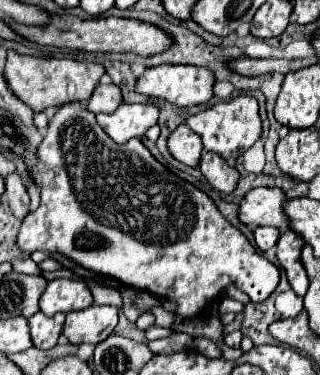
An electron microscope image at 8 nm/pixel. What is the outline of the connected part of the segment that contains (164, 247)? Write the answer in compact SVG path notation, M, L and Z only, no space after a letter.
M78 101L56 109L36 149L36 169L42 183L42 201L18 231L16 245L22 253L46 251L60 255L88 271L118 279L126 287L164 297L176 305L176 315L184 319L204 315L230 285L244 291L254 303L264 301L278 287L280 269L264 255L258 255L246 235L224 219L204 191L168 171L138 137L124 145L114 143L98 125L94 113L82 109Z

